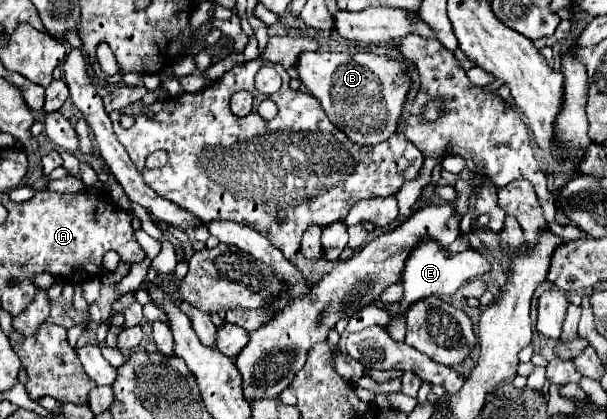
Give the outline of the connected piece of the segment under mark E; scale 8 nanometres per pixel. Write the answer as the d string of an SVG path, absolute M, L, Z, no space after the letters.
M422 244L422 248L416 248L410 254L410 260L406 260L406 272L402 274L402 284L404 284L406 292L404 292L404 300L400 302L401 311L390 321L387 328L388 333L395 341L404 342L406 333L405 312L411 303L422 300L426 296L432 296L432 294L454 294L468 280L480 278L486 272L490 272L490 262L484 256L480 256L478 252L466 250L462 254L446 258L444 248L438 248L438 244Z

